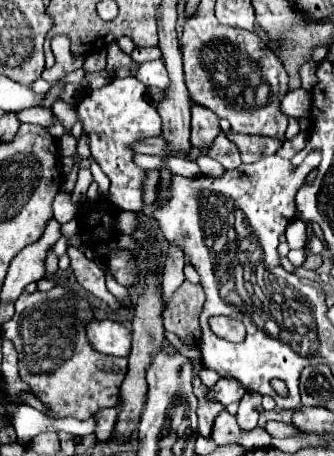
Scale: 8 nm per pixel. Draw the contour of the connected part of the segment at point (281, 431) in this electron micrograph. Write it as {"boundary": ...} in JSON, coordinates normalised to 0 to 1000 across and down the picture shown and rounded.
{"boundary":[[[799,925],[793,943],[817,961],[865,961],[865,956],[895,956],[901,952],[877,930],[847,930],[847,925]]]}

